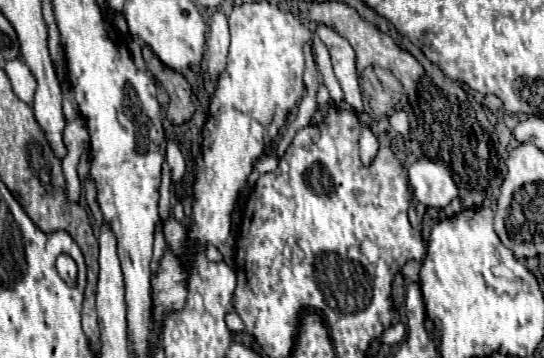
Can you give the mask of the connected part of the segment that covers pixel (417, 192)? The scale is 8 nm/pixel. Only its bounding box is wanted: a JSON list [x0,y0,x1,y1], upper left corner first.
[408,158,458,208]

